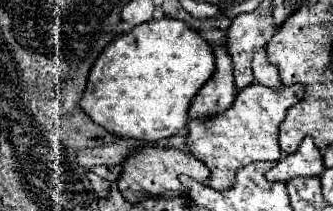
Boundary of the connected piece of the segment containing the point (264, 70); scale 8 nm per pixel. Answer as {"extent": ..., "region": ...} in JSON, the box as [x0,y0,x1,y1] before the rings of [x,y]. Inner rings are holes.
{"extent":[253,49,281,89],"region":[[[265,49],[257,51],[257,55],[253,57],[253,75],[255,75],[255,79],[257,79],[259,85],[271,87],[271,89],[279,89],[281,87],[279,71],[277,71],[277,67],[273,67],[269,63]]]}

